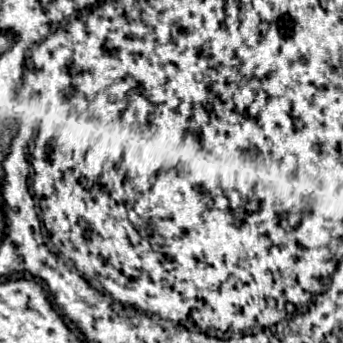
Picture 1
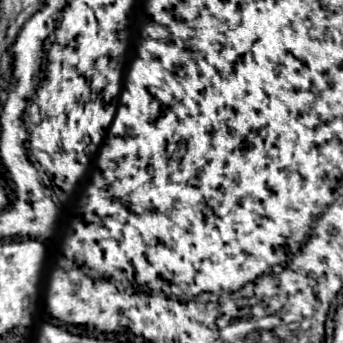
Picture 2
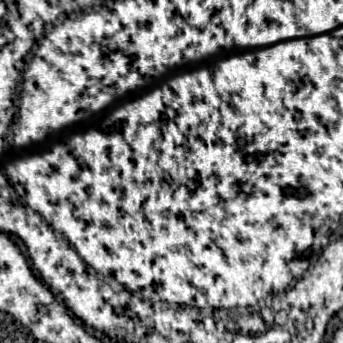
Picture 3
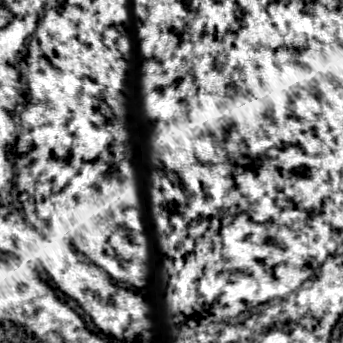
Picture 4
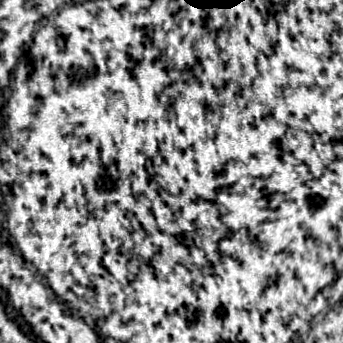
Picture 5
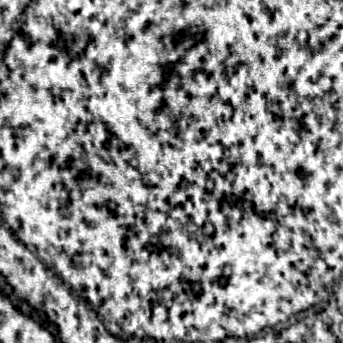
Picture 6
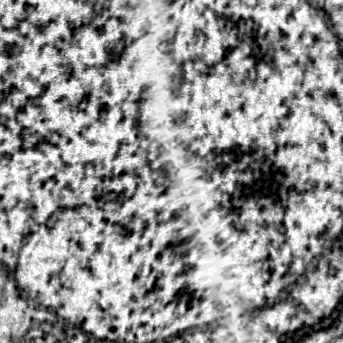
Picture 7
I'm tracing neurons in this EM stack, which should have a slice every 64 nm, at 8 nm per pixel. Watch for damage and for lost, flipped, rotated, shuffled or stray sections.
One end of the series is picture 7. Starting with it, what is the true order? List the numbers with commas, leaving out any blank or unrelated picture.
7, 6, 5, 4, 3, 2, 1

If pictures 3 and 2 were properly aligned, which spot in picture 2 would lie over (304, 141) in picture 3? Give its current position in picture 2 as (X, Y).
(295, 134)

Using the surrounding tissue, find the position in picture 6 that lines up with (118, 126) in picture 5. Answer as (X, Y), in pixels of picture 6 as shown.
(113, 96)

